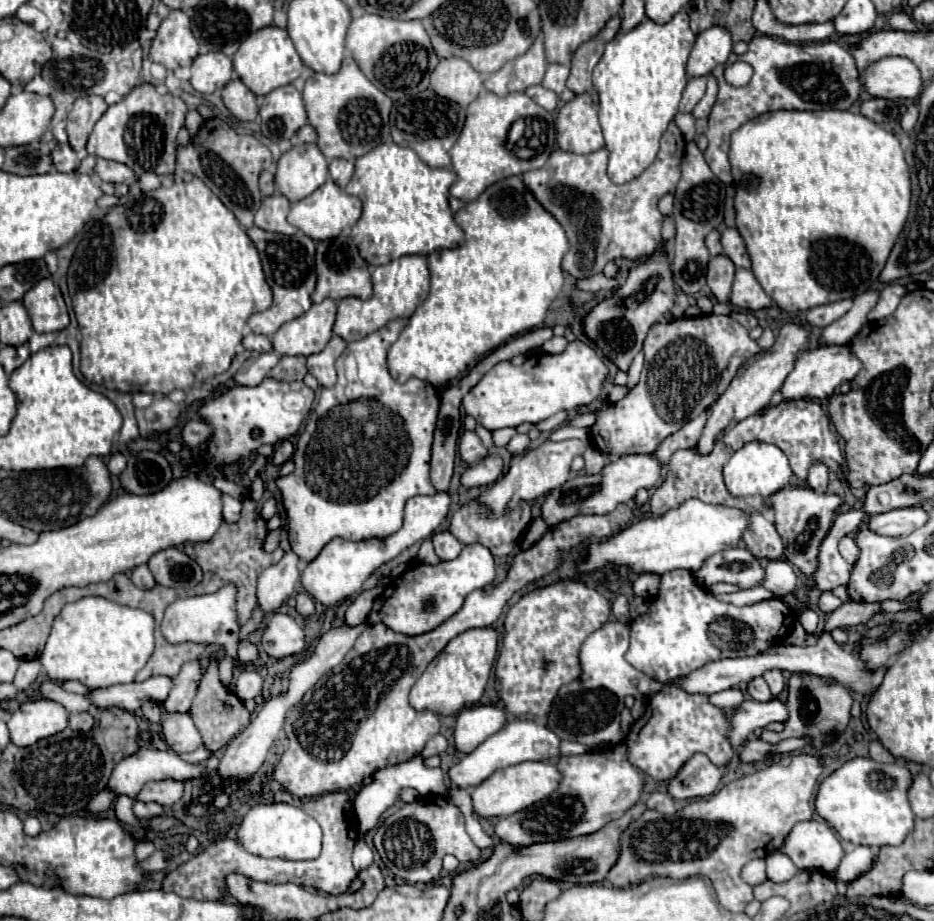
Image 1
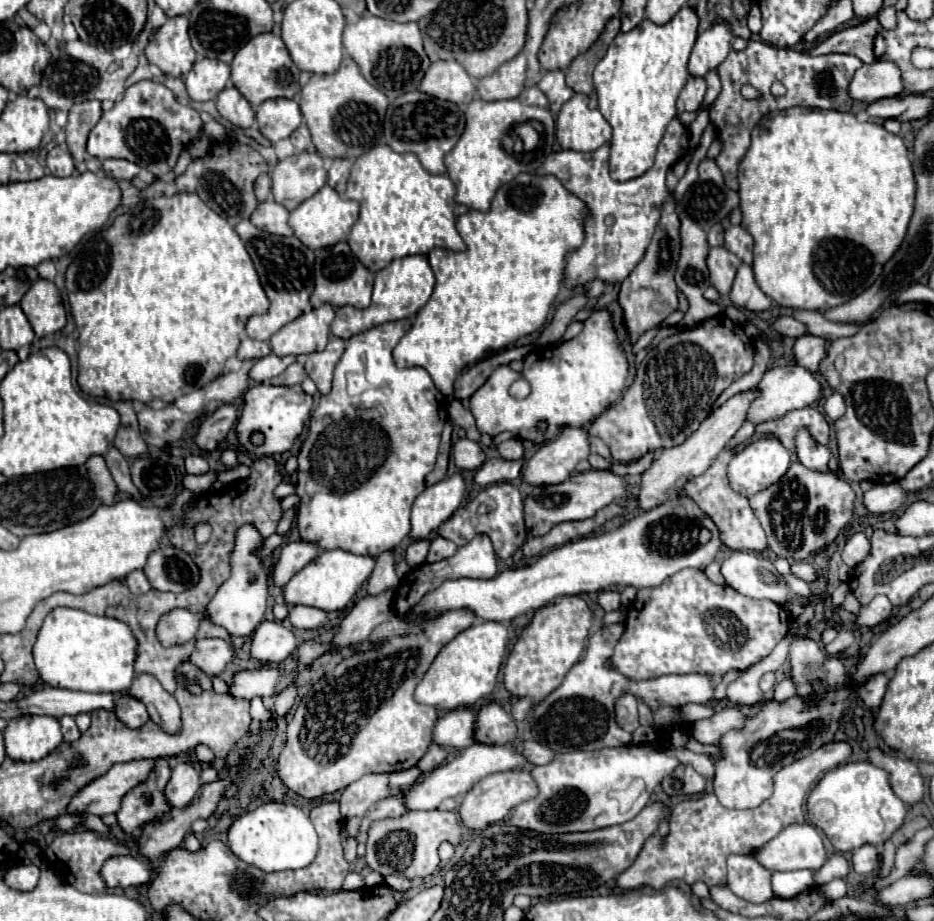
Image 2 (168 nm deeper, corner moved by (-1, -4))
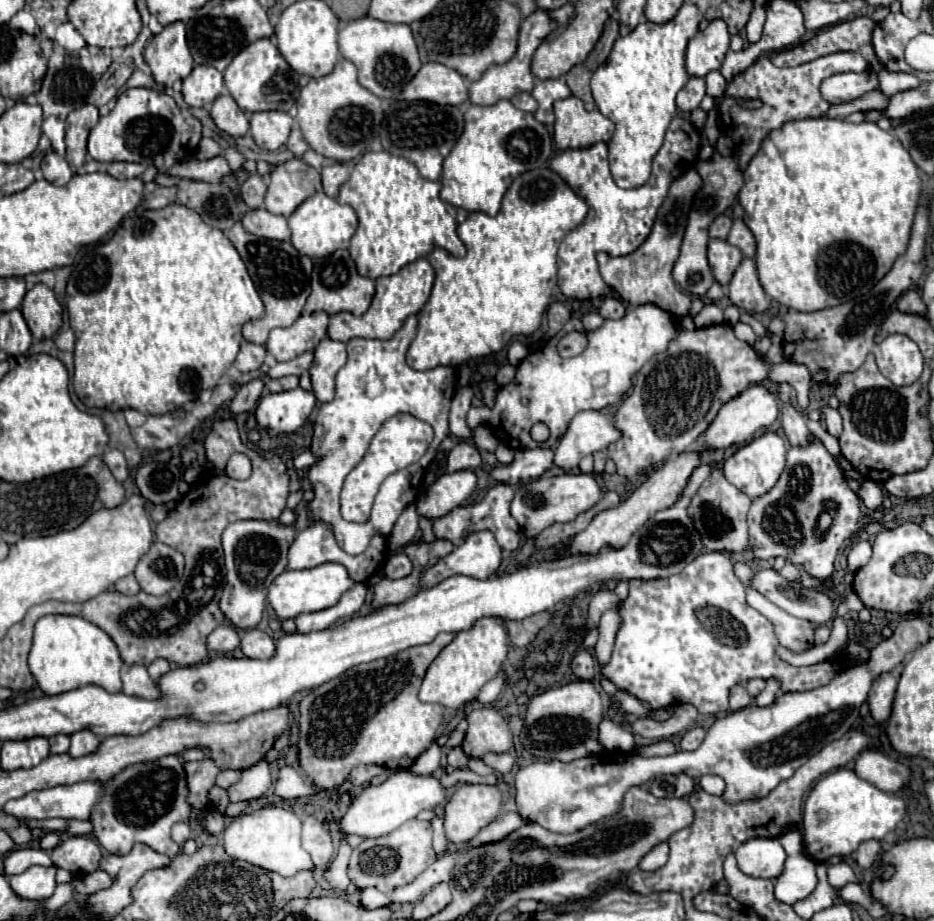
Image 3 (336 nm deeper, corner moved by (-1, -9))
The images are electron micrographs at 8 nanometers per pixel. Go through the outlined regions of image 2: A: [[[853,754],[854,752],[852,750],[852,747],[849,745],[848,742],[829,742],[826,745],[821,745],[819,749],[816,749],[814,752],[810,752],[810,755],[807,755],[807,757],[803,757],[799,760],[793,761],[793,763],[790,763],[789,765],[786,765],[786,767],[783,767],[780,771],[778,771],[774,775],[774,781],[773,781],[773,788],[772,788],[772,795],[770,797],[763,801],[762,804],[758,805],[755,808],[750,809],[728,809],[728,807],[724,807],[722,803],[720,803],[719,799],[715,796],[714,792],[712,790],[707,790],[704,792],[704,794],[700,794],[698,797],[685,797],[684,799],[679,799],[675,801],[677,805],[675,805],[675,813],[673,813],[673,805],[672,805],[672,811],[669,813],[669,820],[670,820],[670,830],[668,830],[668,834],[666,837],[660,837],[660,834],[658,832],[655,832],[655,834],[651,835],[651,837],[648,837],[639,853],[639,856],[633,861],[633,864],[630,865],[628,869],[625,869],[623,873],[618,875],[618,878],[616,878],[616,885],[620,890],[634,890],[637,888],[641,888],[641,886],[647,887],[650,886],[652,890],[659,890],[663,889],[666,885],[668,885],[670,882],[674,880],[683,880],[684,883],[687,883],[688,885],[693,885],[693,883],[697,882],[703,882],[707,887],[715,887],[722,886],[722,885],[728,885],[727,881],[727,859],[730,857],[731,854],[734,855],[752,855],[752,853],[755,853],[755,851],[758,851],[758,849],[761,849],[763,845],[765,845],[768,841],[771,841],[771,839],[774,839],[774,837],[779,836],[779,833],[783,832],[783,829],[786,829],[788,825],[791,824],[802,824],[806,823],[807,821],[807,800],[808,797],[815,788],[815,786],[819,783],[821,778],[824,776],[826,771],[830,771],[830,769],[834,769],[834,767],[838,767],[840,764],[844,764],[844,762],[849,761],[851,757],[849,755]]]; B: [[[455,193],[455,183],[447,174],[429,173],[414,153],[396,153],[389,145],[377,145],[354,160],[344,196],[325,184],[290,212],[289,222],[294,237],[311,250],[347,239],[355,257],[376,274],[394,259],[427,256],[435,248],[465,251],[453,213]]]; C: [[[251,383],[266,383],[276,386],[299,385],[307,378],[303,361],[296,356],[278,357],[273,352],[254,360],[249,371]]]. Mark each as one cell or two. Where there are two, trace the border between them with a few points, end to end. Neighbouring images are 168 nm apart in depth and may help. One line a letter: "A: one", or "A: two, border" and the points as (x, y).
A: one
B: two, border (343, 196), (354, 199), (359, 206), (357, 219), (352, 225), (347, 238)
C: two, border (297, 359), (291, 362), (279, 374), (276, 374), (270, 381)

